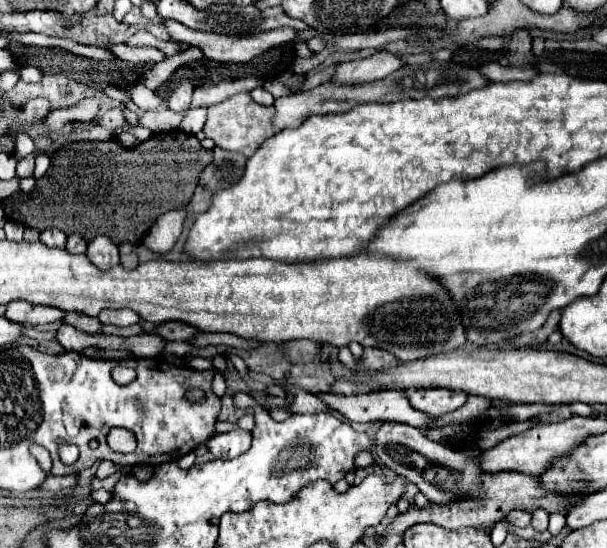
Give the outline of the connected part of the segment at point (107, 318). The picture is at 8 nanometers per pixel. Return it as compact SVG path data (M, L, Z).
M106 309L98 315L98 319L106 325L116 325L116 327L130 327L130 325L140 321L140 317L130 309L120 309L120 311L108 311Z

